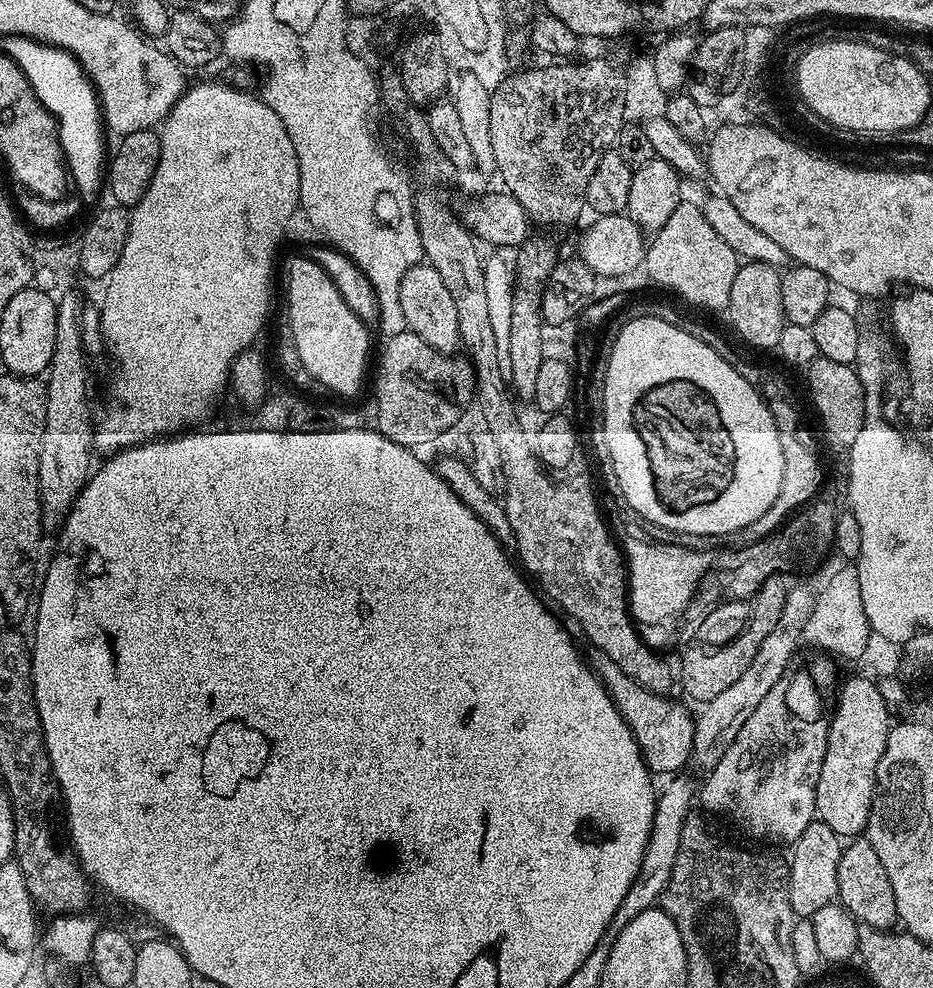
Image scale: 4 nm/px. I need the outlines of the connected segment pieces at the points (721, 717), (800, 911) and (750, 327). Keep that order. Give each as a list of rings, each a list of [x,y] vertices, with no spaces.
[[[793,587],[788,592],[786,605],[783,607],[782,616],[774,626],[771,634],[766,636],[765,641],[759,647],[754,659],[747,666],[746,671],[734,685],[727,690],[722,690],[717,698],[703,701],[695,711],[694,742],[692,743],[691,763],[697,765],[702,772],[711,771],[721,761],[723,754],[733,744],[738,731],[745,725],[754,710],[758,708],[763,698],[787,673],[790,658],[798,644],[801,643],[806,622],[813,612],[815,595],[812,590]]]
[[[813,818],[810,826],[798,834],[791,845],[792,860],[787,861],[788,885],[790,886],[790,906],[798,918],[810,918],[822,910],[822,906],[833,903],[839,897],[838,862],[842,851],[842,838],[818,818]]]
[[[744,262],[734,274],[734,286],[730,286],[730,298],[726,309],[732,328],[752,348],[775,350],[778,337],[785,326],[782,310],[782,286],[780,272],[769,264]]]

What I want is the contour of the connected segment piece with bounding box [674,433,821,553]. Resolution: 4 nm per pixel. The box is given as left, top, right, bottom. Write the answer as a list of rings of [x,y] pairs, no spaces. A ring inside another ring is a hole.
[[[781,433],[780,441],[782,442],[782,486],[778,490],[778,498],[774,498],[774,506],[762,514],[750,526],[734,530],[730,534],[721,536],[695,536],[694,534],[675,533],[675,543],[682,545],[690,550],[702,550],[703,552],[719,553],[720,548],[729,548],[730,551],[739,553],[745,548],[749,548],[754,542],[769,536],[775,532],[793,512],[801,509],[806,504],[811,504],[816,499],[820,488],[820,460],[816,457],[816,452],[808,444],[803,444],[799,440],[797,433]]]

